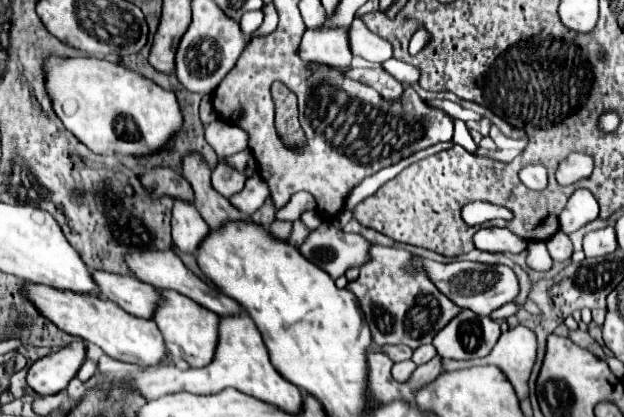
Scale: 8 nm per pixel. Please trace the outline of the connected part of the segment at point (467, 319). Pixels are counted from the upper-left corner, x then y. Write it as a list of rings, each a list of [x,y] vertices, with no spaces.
[[[462,310],[446,328],[434,336],[438,356],[452,360],[470,360],[488,356],[498,342],[500,326],[488,316]]]

